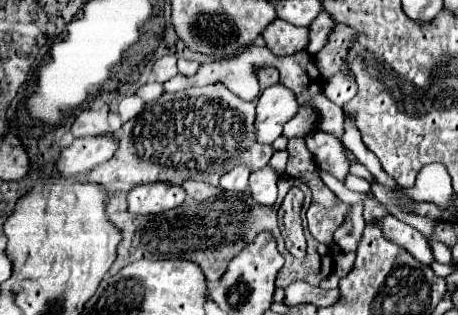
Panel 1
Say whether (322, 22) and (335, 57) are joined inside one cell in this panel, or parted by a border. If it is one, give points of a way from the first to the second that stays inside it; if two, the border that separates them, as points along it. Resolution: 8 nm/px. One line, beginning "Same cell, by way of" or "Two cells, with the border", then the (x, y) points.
Two cells, with the border (313, 57), (325, 46), (329, 33), (331, 32), (331, 29), (333, 28), (333, 25), (336, 22)

